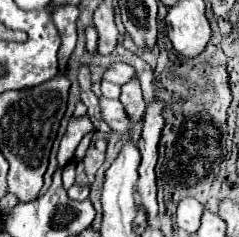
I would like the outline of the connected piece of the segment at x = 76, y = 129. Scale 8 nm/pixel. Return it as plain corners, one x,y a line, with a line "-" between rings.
84,116
84,118
70,118
68,130
66,130
66,134
62,138
62,144
60,144
60,150
58,150
58,164
60,166
66,166
74,158
76,146
80,144
80,140
88,132
94,132
94,126
92,126
88,116

